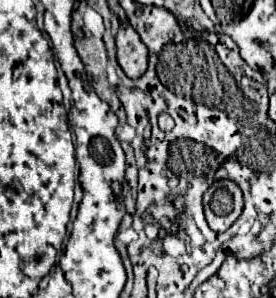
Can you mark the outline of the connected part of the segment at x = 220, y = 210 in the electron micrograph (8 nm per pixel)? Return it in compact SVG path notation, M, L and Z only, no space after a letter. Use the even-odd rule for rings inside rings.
M215 180L203 196L203 206L209 228L225 232L243 210L241 188L233 180Z

